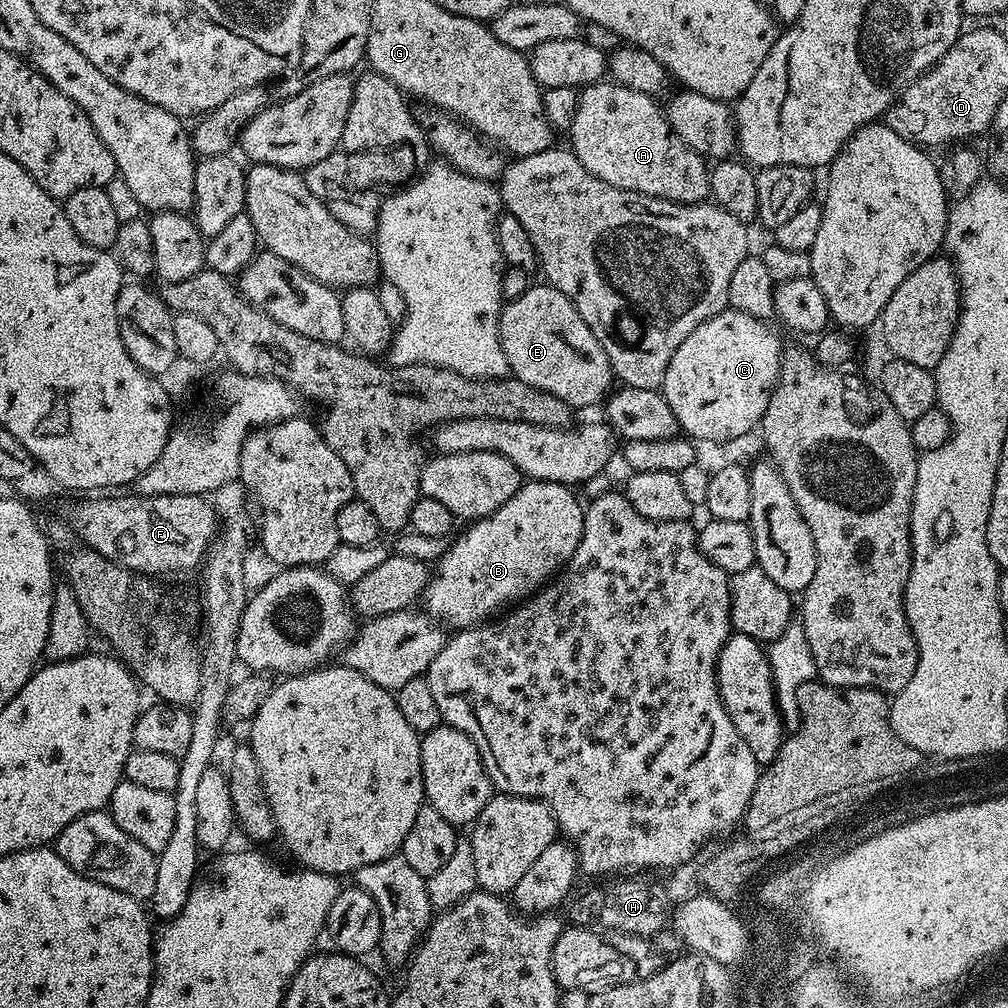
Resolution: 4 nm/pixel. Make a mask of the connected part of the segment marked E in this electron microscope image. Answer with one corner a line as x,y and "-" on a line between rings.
547,282
539,283
501,307
500,341
509,373
538,390
546,390
546,394
554,394
554,398
562,398
573,410
599,405
614,388
610,358
594,338
594,330
582,322
582,314
574,310
570,298

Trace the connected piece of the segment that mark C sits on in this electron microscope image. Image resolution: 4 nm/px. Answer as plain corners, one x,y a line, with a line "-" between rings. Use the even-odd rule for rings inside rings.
725,310
702,322
698,330
690,330
686,342
674,350
674,358
670,358
670,366
666,366
662,391
670,410
674,410
674,418
678,418
681,429
693,441
709,440
712,444
720,444
723,440
736,440
761,427
772,389
780,377
782,359
780,340
772,326
745,312

